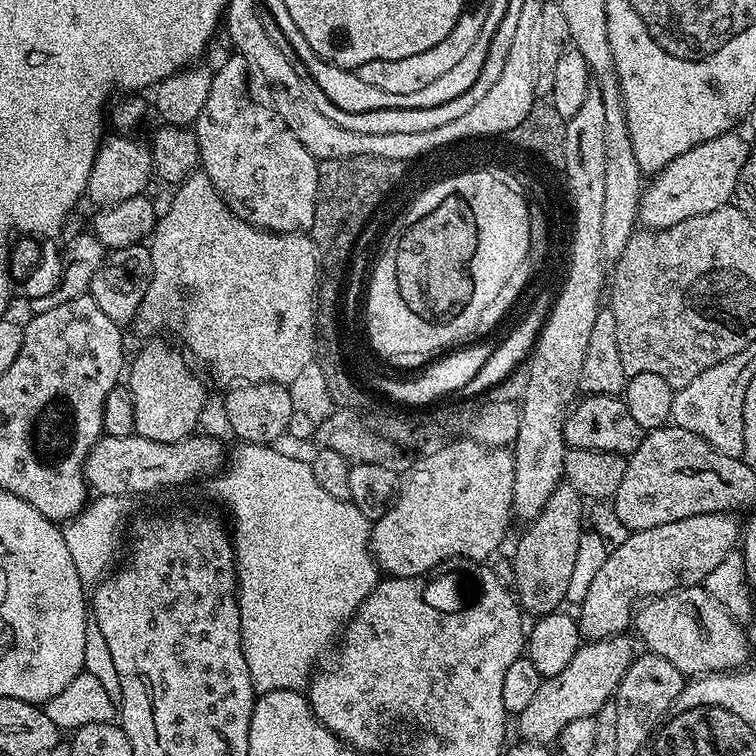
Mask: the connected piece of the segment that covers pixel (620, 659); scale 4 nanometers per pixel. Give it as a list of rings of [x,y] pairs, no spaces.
[[[621,634],[612,637],[611,640],[589,640],[581,643],[580,649],[570,658],[566,665],[566,670],[553,676],[546,676],[541,679],[538,690],[533,700],[526,705],[526,710],[522,710],[515,717],[514,728],[521,732],[525,741],[534,744],[543,744],[545,746],[559,741],[563,728],[570,722],[575,722],[578,718],[594,718],[610,701],[615,697],[618,686],[622,682],[622,674],[631,666],[634,659],[632,652],[631,635]]]

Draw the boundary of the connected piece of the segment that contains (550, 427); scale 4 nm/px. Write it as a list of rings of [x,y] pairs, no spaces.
[[[595,86],[589,88],[586,98],[582,101],[582,106],[575,112],[574,118],[567,120],[565,126],[565,162],[563,168],[563,179],[568,182],[567,199],[570,201],[570,217],[572,216],[572,249],[568,252],[568,273],[564,276],[564,285],[560,288],[560,293],[556,296],[556,301],[550,304],[550,311],[547,313],[544,326],[540,330],[539,336],[536,337],[536,345],[526,361],[526,369],[528,368],[528,377],[524,380],[524,401],[519,401],[520,425],[518,426],[518,434],[516,435],[515,444],[511,445],[510,451],[514,458],[514,498],[512,499],[512,514],[517,521],[531,522],[534,518],[538,518],[538,514],[542,512],[542,506],[546,506],[546,502],[550,502],[550,494],[554,494],[554,490],[564,480],[564,454],[566,445],[564,443],[564,419],[568,417],[570,409],[575,405],[580,392],[580,383],[578,382],[578,373],[582,370],[582,358],[586,355],[586,345],[590,339],[590,330],[594,326],[594,318],[599,314],[602,301],[600,301],[600,260],[604,256],[602,250],[602,205],[605,200],[605,179],[606,179],[606,109],[600,97],[600,92]]]

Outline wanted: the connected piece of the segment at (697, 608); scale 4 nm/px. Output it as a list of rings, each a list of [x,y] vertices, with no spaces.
[[[703,586],[676,588],[672,592],[667,592],[665,596],[654,596],[647,602],[641,603],[634,616],[634,628],[640,631],[640,636],[644,639],[643,647],[647,651],[666,658],[666,662],[678,666],[678,670],[688,678],[699,678],[714,672],[740,670],[749,663],[748,636],[740,629],[743,627],[729,616]]]

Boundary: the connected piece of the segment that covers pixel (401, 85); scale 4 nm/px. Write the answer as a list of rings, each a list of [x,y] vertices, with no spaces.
[[[478,6],[473,12],[465,10],[454,22],[454,30],[450,30],[450,34],[446,34],[438,46],[430,46],[430,50],[410,58],[374,58],[374,62],[362,62],[362,66],[354,69],[356,76],[385,94],[411,94],[423,90],[430,86],[430,82],[442,78],[442,74],[454,70],[454,66],[466,58],[466,53],[474,47],[474,41],[482,31],[482,22],[486,22],[486,7]]]

